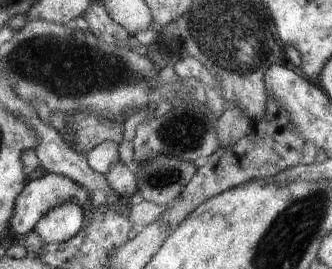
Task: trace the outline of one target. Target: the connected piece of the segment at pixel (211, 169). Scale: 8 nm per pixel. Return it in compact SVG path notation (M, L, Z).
M269 96L265 118L255 120L249 134L243 140L235 142L233 146L219 148L211 158L207 158L203 164L199 164L197 176L191 180L189 186L185 186L185 190L171 204L167 204L171 208L157 222L167 224L169 232L175 232L207 200L211 200L231 188L249 184L251 180L271 178L271 176L283 174L287 170L293 170L303 162L303 156L307 154L307 150L309 150L307 138L303 138L301 132L297 130L295 122L291 120L291 112L277 98Z

